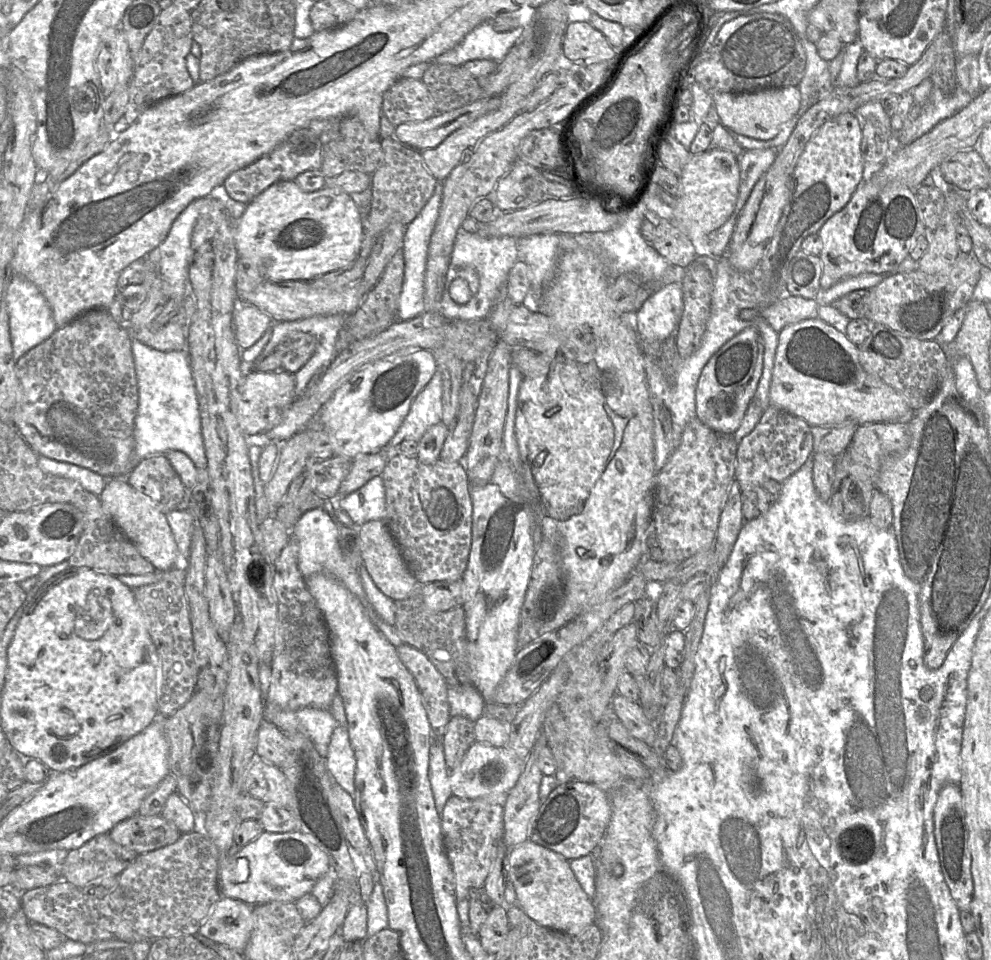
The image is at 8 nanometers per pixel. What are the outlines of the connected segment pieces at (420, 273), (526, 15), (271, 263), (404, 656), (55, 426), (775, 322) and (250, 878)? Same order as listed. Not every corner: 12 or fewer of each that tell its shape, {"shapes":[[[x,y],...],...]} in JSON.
{"shapes":[[[442,186],[406,225],[399,321],[424,312],[430,239]],[[537,8],[514,12],[518,27],[497,32],[478,25],[433,61],[462,66],[473,60],[499,63],[531,22]],[[279,181],[234,221],[238,258],[272,282],[350,265],[352,198]],[[396,647],[414,677],[434,737],[451,719],[449,685],[416,647]],[[95,309],[16,360],[39,456],[135,468],[130,331]],[[790,295],[757,312],[779,333],[817,318],[816,300]],[[263,831],[222,856],[222,896],[295,902],[327,873],[301,831]]]}

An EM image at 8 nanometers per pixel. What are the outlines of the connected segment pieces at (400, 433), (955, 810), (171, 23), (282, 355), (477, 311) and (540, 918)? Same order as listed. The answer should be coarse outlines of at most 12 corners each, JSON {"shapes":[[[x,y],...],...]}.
{"shapes":[[[436,370],[384,449],[419,441],[442,417],[442,378]],[[947,784],[933,810],[941,872],[959,910],[974,894],[960,785]],[[170,2],[135,59],[123,115],[196,85],[190,12]],[[291,333],[252,370],[294,374],[308,362],[315,336]],[[459,228],[439,313],[486,318],[504,297],[515,238]],[[528,839],[509,849],[517,905],[578,935],[595,906],[562,855]]]}

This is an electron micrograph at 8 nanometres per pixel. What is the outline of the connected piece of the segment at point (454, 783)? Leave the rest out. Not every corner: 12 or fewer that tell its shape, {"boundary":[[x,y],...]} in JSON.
{"boundary":[[476,741],[452,794],[504,804],[524,770],[507,746]]}

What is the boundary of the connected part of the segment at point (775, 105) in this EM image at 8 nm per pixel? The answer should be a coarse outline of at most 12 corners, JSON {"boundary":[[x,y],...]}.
{"boundary":[[798,86],[712,95],[720,124],[771,140],[798,113]]}

